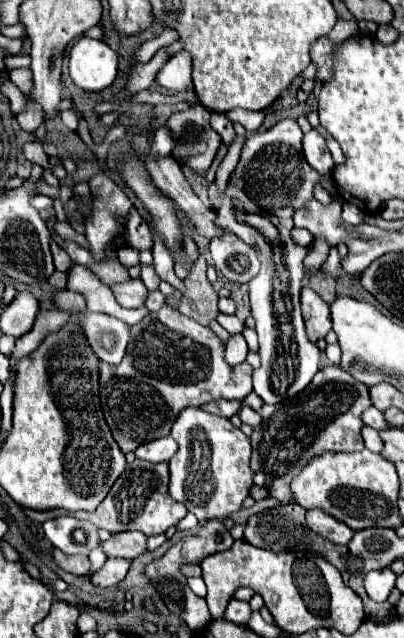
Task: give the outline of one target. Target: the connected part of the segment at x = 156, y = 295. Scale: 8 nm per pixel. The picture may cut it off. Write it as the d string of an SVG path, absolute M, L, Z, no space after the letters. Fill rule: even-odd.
M154 290L154 292L150 292L148 296L146 296L146 302L144 302L144 306L148 308L148 310L152 310L152 312L156 312L156 310L160 310L160 306L162 306L162 302L164 302L166 298L158 292L158 290Z

